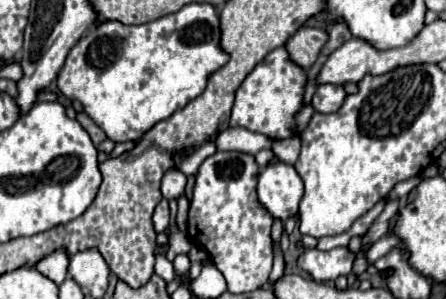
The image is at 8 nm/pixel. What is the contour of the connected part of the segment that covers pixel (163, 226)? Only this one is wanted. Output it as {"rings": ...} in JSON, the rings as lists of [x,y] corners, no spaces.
{"rings":[[[162,199],[160,203],[158,203],[158,207],[154,209],[154,227],[156,227],[156,231],[158,233],[162,233],[162,231],[166,231],[168,229],[168,221],[170,221],[170,207],[168,207],[168,201],[166,199]]]}

